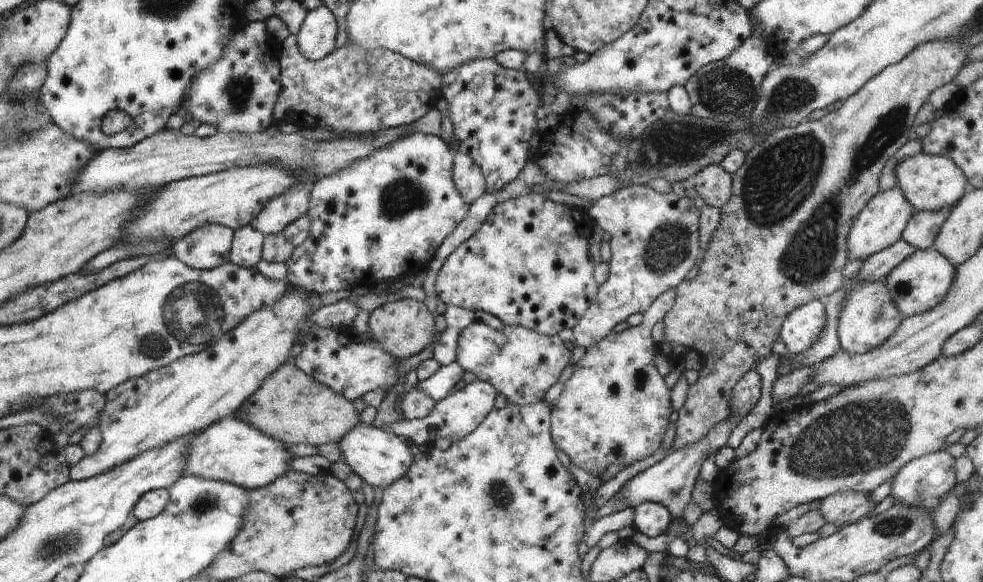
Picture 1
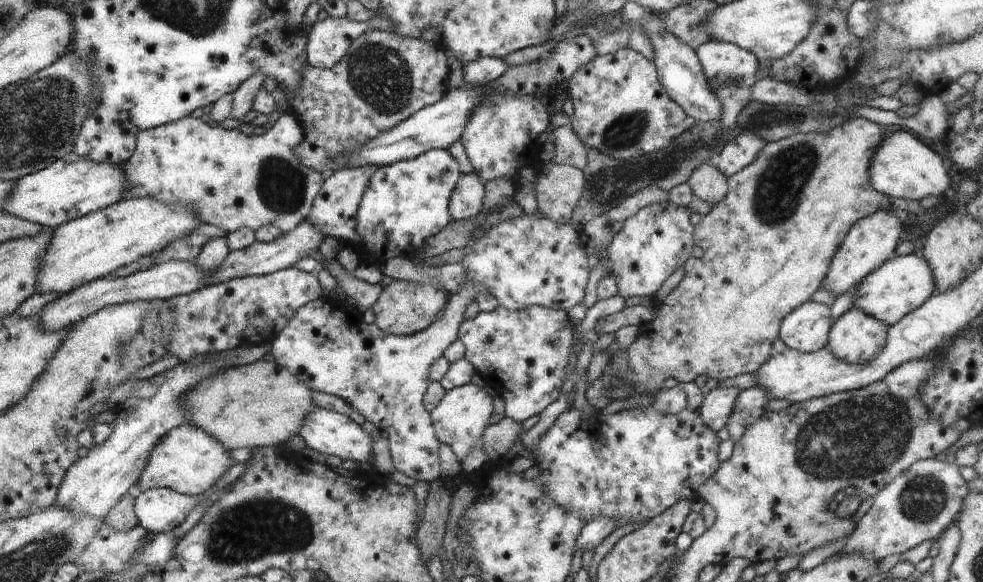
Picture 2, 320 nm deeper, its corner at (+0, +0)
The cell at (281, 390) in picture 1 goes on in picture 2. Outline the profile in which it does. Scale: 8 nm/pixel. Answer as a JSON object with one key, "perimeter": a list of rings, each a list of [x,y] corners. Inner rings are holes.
{"perimeter":[[[263,358],[247,365],[225,368],[222,374],[200,382],[186,394],[184,406],[188,410],[189,424],[220,439],[228,450],[277,447],[302,430],[316,408],[313,392],[304,380],[276,361]]]}

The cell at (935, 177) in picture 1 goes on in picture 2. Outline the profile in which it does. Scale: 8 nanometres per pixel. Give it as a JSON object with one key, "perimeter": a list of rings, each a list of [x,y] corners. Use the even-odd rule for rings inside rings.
{"perimeter":[[[906,129],[888,132],[879,144],[873,152],[869,168],[872,186],[879,193],[904,201],[920,201],[927,196],[944,194],[950,189],[951,178],[940,155]]]}

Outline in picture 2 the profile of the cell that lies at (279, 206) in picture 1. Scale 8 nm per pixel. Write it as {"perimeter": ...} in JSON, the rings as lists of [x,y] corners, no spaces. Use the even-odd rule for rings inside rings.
{"perimeter":[[[286,112],[274,124],[268,125],[267,132],[262,135],[245,135],[240,129],[209,126],[202,119],[191,116],[140,131],[138,142],[135,143],[135,154],[122,164],[125,187],[118,201],[152,197],[165,205],[174,205],[176,202],[188,204],[198,214],[200,223],[219,226],[227,233],[238,231],[239,228],[257,231],[268,225],[274,225],[283,233],[290,232],[308,218],[315,196],[325,182],[323,173],[299,160],[299,144],[305,138],[304,128],[298,119]]]}

